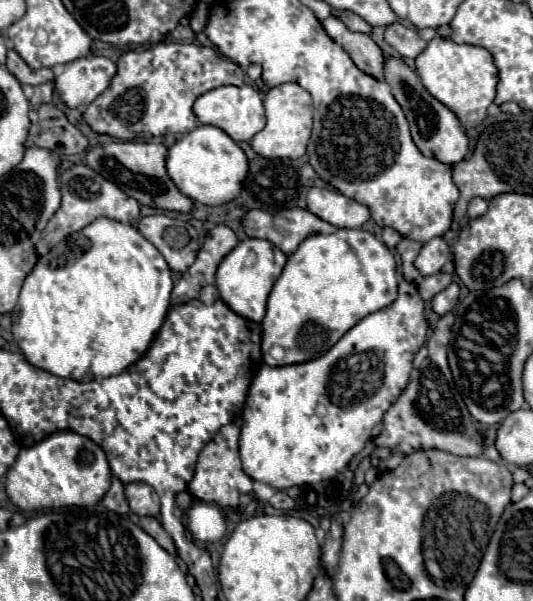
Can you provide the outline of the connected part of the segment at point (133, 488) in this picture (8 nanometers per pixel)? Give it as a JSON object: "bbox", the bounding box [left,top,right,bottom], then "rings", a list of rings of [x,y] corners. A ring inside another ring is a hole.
{"bbox":[125,483,159,517],"rings":[[[129,483],[125,485],[125,495],[135,515],[159,517],[159,495],[147,483]]]}

